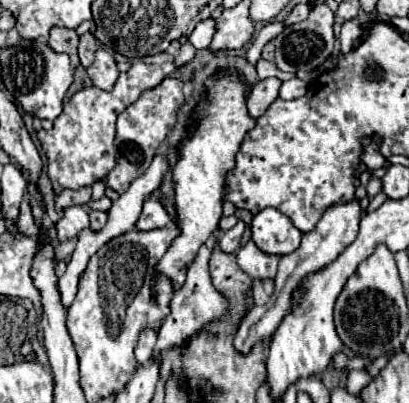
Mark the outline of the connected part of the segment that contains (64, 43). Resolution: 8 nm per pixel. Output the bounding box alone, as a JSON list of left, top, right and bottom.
[49,27,79,68]

